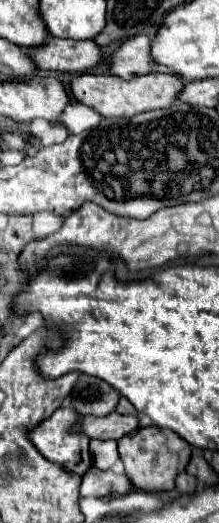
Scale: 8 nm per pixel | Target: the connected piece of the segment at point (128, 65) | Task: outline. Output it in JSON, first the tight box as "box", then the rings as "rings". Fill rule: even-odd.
{"box":[106,35,154,79],"rings":[[[134,35],[132,39],[122,41],[112,55],[106,57],[110,73],[122,79],[132,79],[134,75],[154,71],[154,63],[150,63],[150,37]]]}

